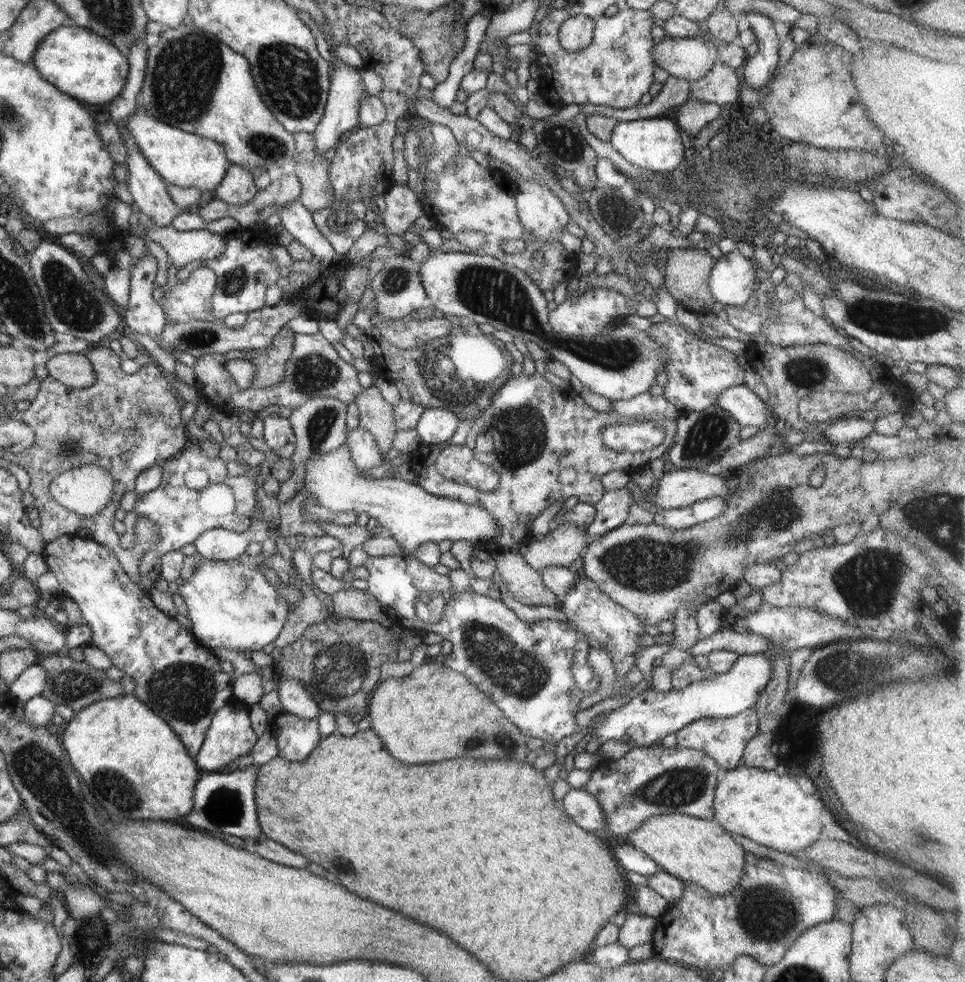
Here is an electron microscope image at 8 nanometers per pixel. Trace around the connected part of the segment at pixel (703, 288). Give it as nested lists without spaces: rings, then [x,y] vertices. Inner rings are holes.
[[[705,247],[699,248],[680,248],[670,250],[668,264],[666,264],[665,285],[676,301],[680,301],[689,311],[701,314],[712,311],[712,305],[716,301],[710,294],[708,284],[712,280],[714,270],[720,263],[708,253]]]

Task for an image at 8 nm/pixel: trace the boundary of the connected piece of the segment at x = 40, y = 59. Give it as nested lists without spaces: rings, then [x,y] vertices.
[[[59,26],[51,30],[35,48],[31,58],[36,70],[64,94],[88,104],[112,102],[122,93],[129,64],[126,55],[111,39],[79,26]]]

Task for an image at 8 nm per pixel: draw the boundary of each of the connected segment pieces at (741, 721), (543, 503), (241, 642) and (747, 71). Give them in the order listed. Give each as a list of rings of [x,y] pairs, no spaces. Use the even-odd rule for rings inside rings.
[[[754,708],[728,718],[701,718],[675,732],[677,747],[700,750],[713,758],[722,768],[727,771],[732,770],[742,765],[742,757],[748,742],[759,734],[758,721],[760,718]]]
[[[540,373],[522,374],[513,376],[507,383],[504,383],[491,396],[491,404],[482,409],[482,412],[476,414],[474,418],[466,418],[460,421],[453,437],[448,440],[450,444],[462,444],[462,446],[471,448],[475,457],[481,463],[488,465],[499,474],[500,485],[496,488],[496,491],[481,492],[469,485],[462,485],[444,479],[435,467],[435,459],[437,457],[435,444],[421,442],[418,448],[410,454],[408,463],[412,470],[416,472],[416,476],[418,476],[418,485],[426,492],[442,498],[456,499],[464,504],[479,504],[492,515],[495,523],[499,526],[499,533],[493,540],[485,540],[484,547],[491,554],[494,550],[500,548],[516,547],[530,538],[530,532],[528,531],[530,527],[528,529],[523,527],[518,517],[520,514],[536,518],[550,504],[554,504],[556,500],[565,500],[573,496],[578,498],[579,502],[593,505],[596,501],[602,499],[606,493],[601,482],[603,474],[612,472],[612,470],[624,470],[629,473],[642,470],[648,467],[650,462],[656,460],[656,458],[663,457],[669,447],[674,444],[677,418],[670,418],[660,422],[665,432],[664,440],[662,444],[659,444],[651,451],[626,453],[608,448],[601,437],[601,430],[605,426],[622,423],[622,420],[624,420],[624,416],[618,416],[617,412],[602,413],[595,411],[586,405],[580,394],[570,388],[562,390],[549,380],[546,380]],[[570,467],[576,470],[576,480],[570,482],[570,484],[564,484],[564,482],[559,481],[558,474],[564,468]]]
[[[278,551],[272,555],[259,553],[257,556],[244,553],[231,561],[202,559],[189,581],[180,585],[178,594],[190,613],[190,631],[208,649],[224,647],[241,653],[245,650],[257,651],[274,643],[280,636],[294,606],[272,586],[264,571],[255,566],[272,568],[280,582],[294,586],[293,576],[298,573],[296,565],[285,560]]]
[[[746,12],[744,18],[757,38],[757,53],[748,57],[742,76],[745,84],[760,90],[775,74],[780,52],[780,38],[774,29],[773,18],[760,12]]]

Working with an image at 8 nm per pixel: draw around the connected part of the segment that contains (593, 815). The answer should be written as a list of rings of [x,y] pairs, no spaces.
[[[570,789],[562,800],[564,812],[574,818],[574,824],[578,824],[584,830],[592,830],[594,834],[605,830],[605,818],[598,800],[584,789]]]

